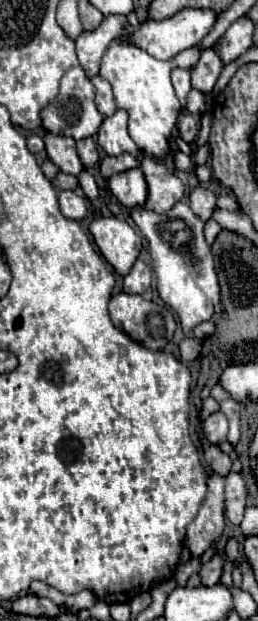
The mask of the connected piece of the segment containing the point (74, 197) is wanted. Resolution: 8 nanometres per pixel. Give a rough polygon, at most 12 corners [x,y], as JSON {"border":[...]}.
{"border":[[59,191],[61,213],[67,219],[87,215],[87,199],[75,191]]}

